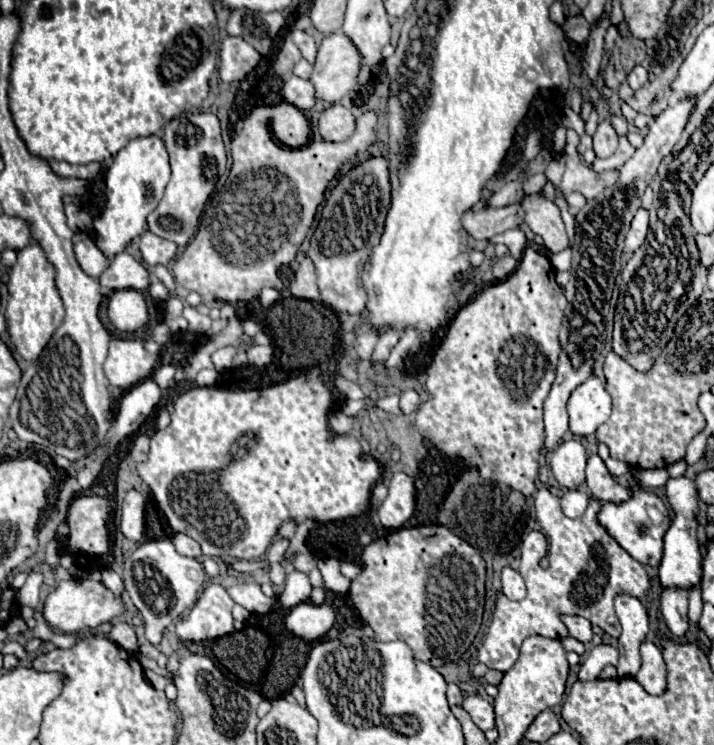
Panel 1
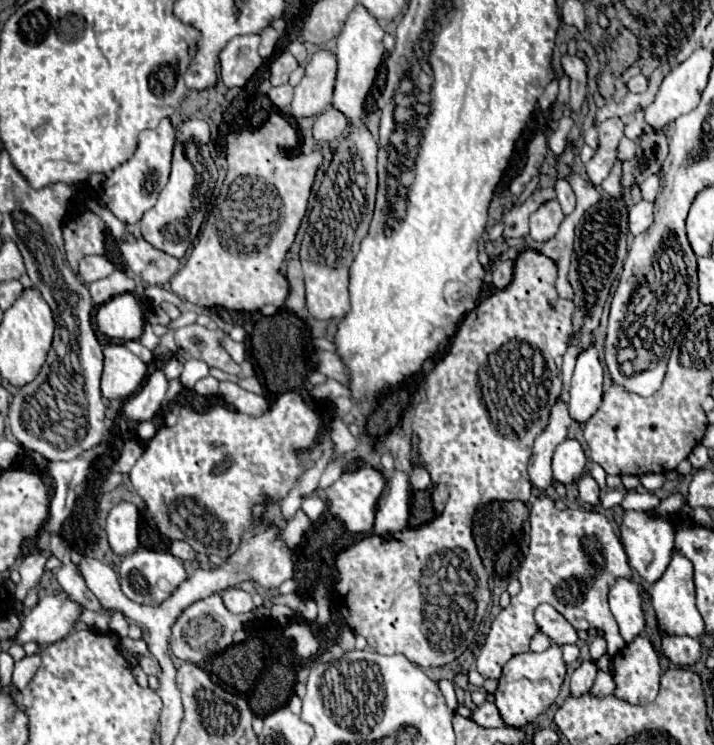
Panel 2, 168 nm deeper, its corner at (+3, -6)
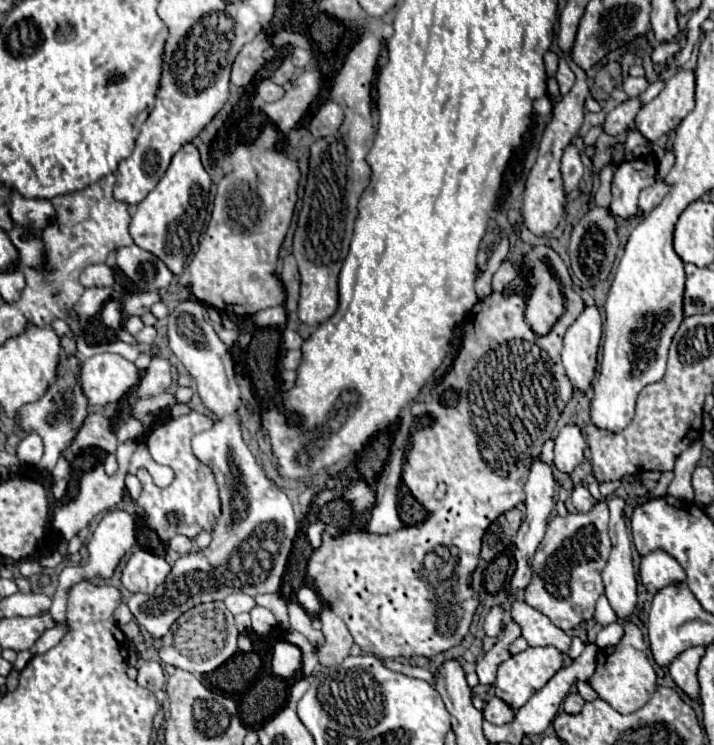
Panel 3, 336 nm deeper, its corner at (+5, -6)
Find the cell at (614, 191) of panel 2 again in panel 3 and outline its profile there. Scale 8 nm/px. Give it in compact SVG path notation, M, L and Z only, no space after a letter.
M639 156L635 160L629 162L621 162L615 170L613 176L613 200L611 200L611 214L619 216L619 218L629 218L633 214L637 214L639 204L639 192L647 186L651 186L651 182L655 182L655 174L657 174L657 158L653 156L653 160L647 156Z

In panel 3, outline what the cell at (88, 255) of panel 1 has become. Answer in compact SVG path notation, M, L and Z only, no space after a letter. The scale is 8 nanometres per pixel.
M93 264L93 266L87 266L79 278L79 282L85 286L85 288L91 288L91 286L115 286L115 278L113 278L113 270L107 266L107 264Z

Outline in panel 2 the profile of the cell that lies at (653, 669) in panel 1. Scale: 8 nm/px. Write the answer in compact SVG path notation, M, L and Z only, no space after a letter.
M637 636L613 658L613 678L617 684L613 696L631 704L649 704L659 692L659 676L661 666L653 644Z

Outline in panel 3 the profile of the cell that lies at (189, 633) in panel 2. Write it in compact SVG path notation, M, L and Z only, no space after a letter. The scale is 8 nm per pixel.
M223 602L199 604L187 612L183 612L171 626L171 634L163 638L163 646L159 648L159 658L163 664L193 672L193 674L209 674L227 662L237 652L237 628L233 614L225 608Z

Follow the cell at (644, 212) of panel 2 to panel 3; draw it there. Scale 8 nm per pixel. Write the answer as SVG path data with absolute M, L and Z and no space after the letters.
M657 180L653 186L645 188L639 196L639 212L643 212L643 216L649 214L665 198L667 190L669 190L669 186L665 180Z

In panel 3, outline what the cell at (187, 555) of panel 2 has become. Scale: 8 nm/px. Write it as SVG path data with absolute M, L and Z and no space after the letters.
M173 536L173 538L169 540L169 548L175 550L177 554L187 554L187 552L191 552L193 542L191 542L187 536Z

